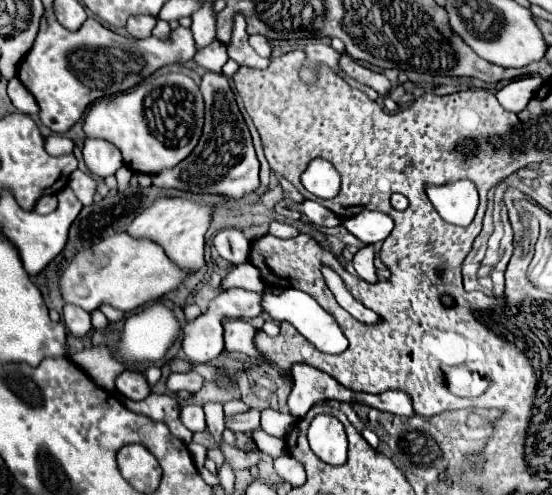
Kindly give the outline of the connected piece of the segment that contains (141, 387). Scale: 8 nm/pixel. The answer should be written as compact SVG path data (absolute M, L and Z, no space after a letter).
M125 370L115 378L115 388L119 394L123 394L129 400L143 400L149 396L151 388L145 380L145 376L137 370Z

